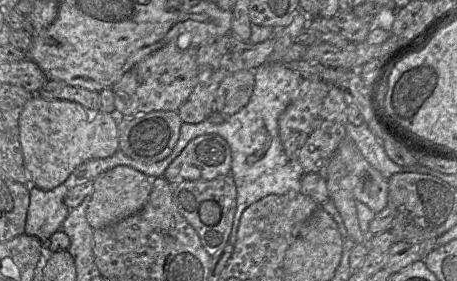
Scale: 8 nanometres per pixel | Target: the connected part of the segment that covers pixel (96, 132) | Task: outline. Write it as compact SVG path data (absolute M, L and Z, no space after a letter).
M38 93L25 104L19 118L20 142L24 164L31 174L31 185L52 190L61 185L81 164L92 159L113 156L119 150L118 119L116 114L87 109L68 100L46 100Z

